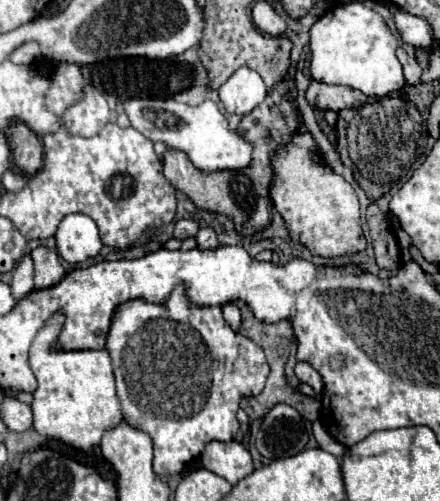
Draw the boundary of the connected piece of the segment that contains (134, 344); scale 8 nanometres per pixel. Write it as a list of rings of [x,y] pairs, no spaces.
[[[176,286],[164,304],[130,300],[118,306],[108,332],[106,350],[112,358],[124,418],[132,428],[150,434],[154,442],[152,468],[158,476],[180,474],[188,462],[200,458],[212,440],[232,440],[238,432],[236,412],[240,398],[260,394],[268,378],[268,362],[262,348],[234,332],[226,324],[222,308],[192,308],[182,286]]]

